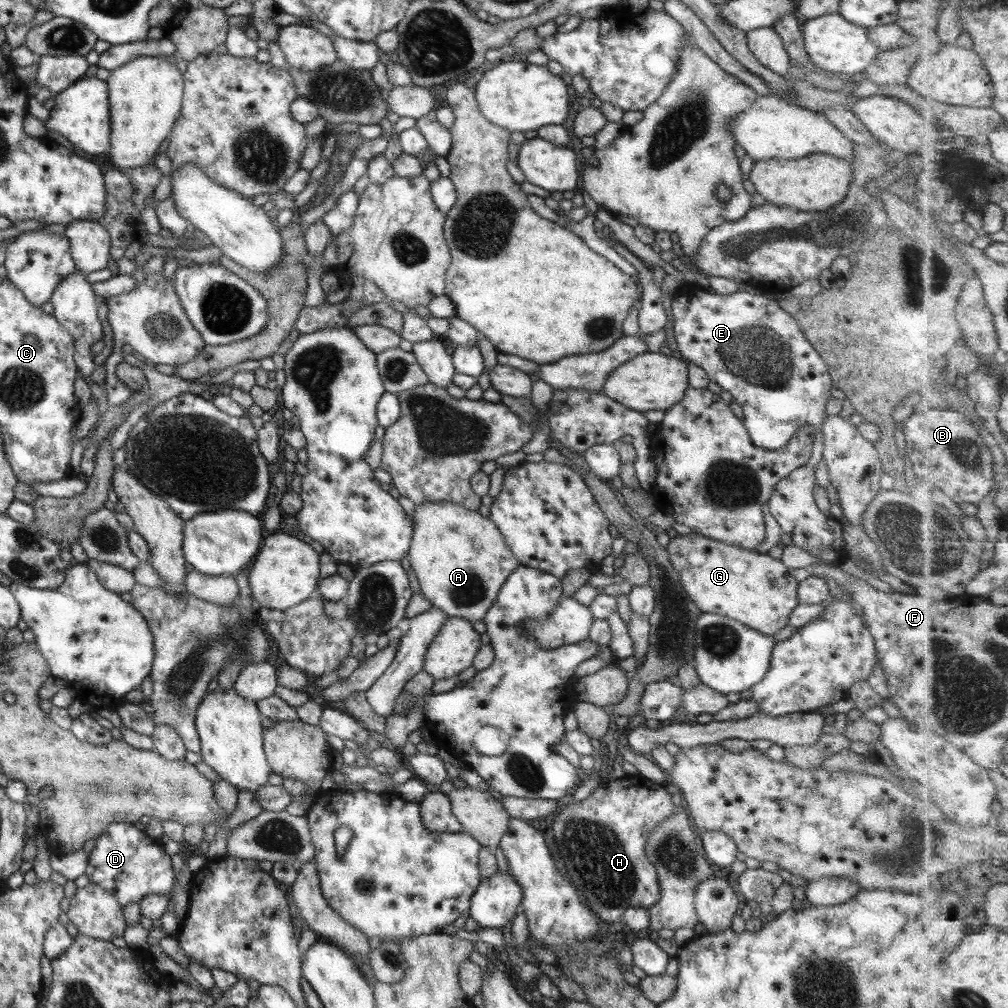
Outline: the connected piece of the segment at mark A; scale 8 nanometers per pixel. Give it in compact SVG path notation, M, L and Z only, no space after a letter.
M425 502L415 505L411 518L412 534L407 556L418 580L420 594L433 609L447 617L463 618L469 623L481 621L498 596L501 586L514 568L520 565L511 550L505 546L497 526L487 516L481 516L477 510L467 510L453 502Z

